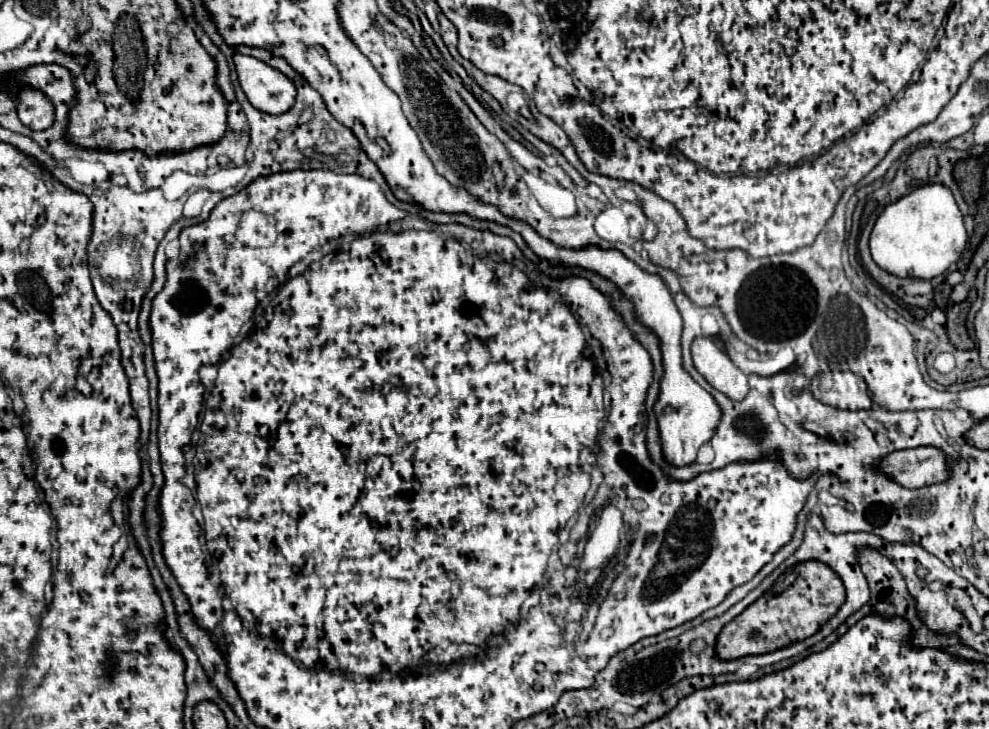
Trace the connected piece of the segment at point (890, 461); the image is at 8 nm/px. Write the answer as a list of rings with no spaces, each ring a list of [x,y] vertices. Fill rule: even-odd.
[[[935,447],[893,451],[879,461],[877,469],[907,489],[925,487],[949,477],[945,455]]]

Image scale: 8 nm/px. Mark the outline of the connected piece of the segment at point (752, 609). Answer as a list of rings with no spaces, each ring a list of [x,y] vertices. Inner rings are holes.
[[[805,561],[797,565],[797,583],[793,583],[781,595],[769,599],[759,597],[741,615],[729,621],[715,643],[715,653],[721,661],[739,659],[745,655],[761,655],[783,649],[795,641],[803,641],[819,631],[819,627],[831,619],[845,601],[845,587],[841,579],[819,561]]]

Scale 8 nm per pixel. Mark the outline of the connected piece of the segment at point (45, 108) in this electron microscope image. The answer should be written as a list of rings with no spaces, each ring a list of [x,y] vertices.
[[[23,89],[19,93],[17,111],[21,121],[31,129],[45,129],[53,123],[53,107],[45,99],[45,95],[41,95],[39,91]]]

